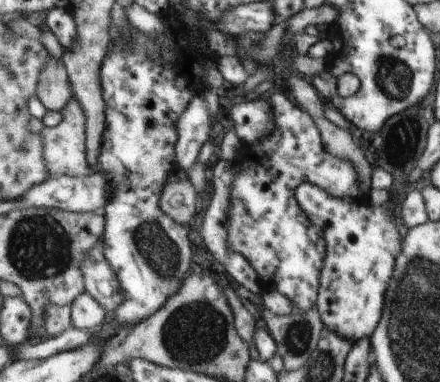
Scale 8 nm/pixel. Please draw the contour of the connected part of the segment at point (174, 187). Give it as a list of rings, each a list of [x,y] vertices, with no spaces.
[[[189,178],[170,180],[160,199],[161,209],[179,223],[189,224],[197,213],[197,192]]]

